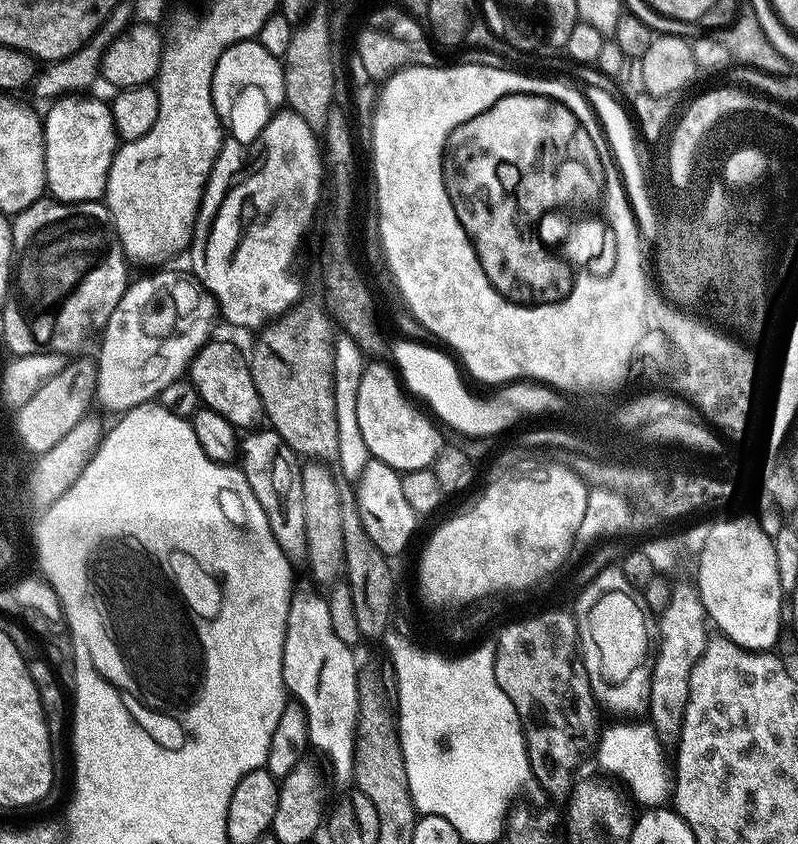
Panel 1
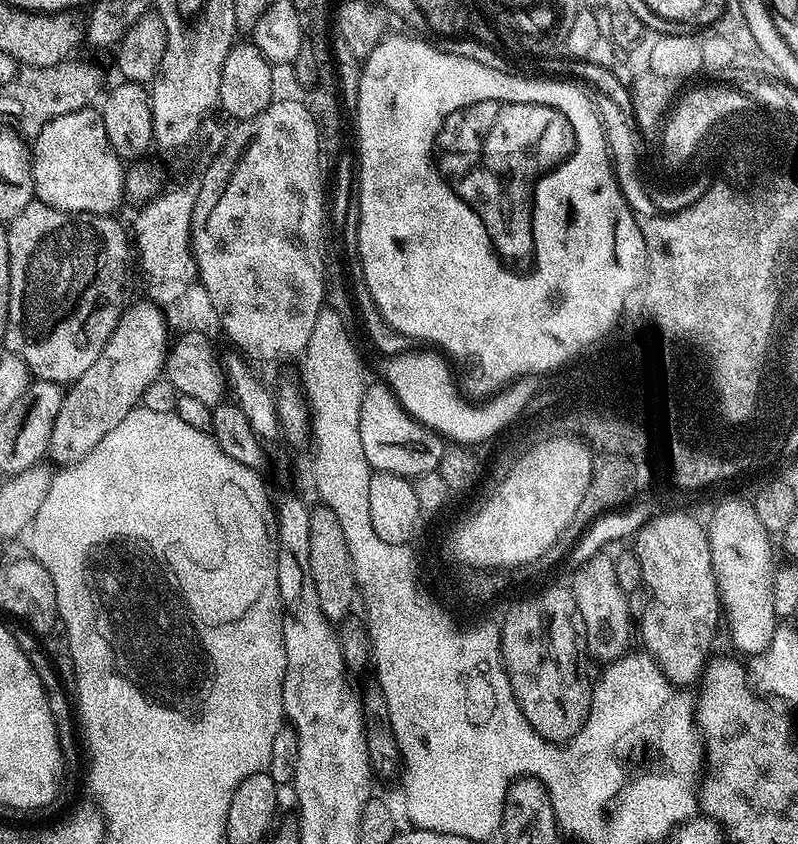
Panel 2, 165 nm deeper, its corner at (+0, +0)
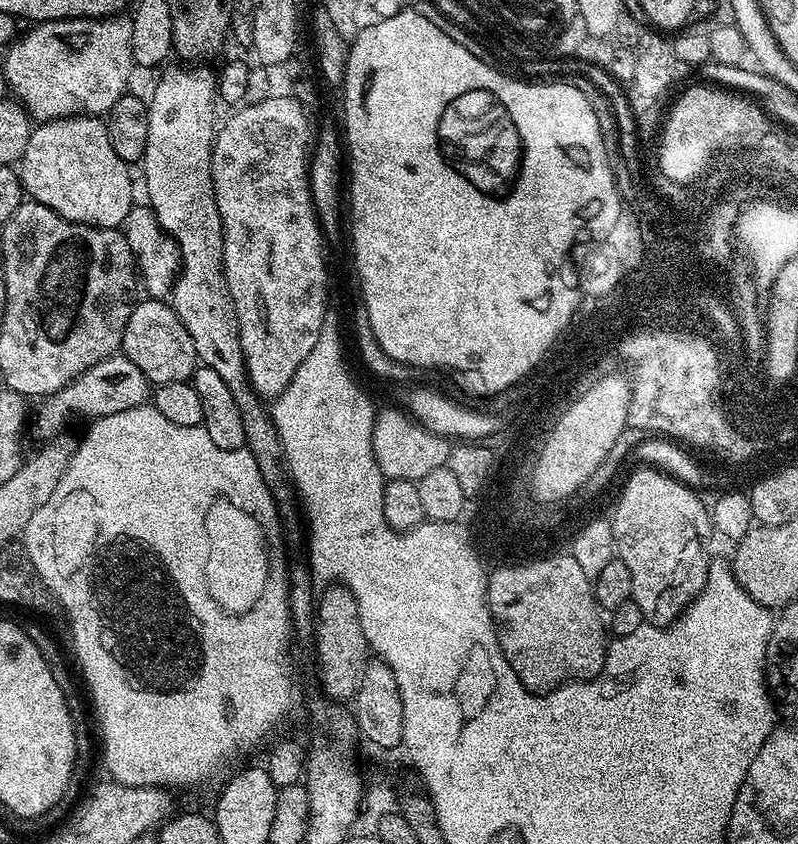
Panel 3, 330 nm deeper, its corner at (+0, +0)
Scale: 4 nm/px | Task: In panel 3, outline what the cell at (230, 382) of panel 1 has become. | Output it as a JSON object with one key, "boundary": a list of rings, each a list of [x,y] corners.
{"boundary":[[[144,298],[137,303],[130,314],[130,322],[126,322],[124,331],[123,355],[133,360],[146,374],[153,385],[159,386],[170,382],[191,381],[197,367],[196,347],[186,330],[186,326],[178,318],[175,308],[163,299]]]}

